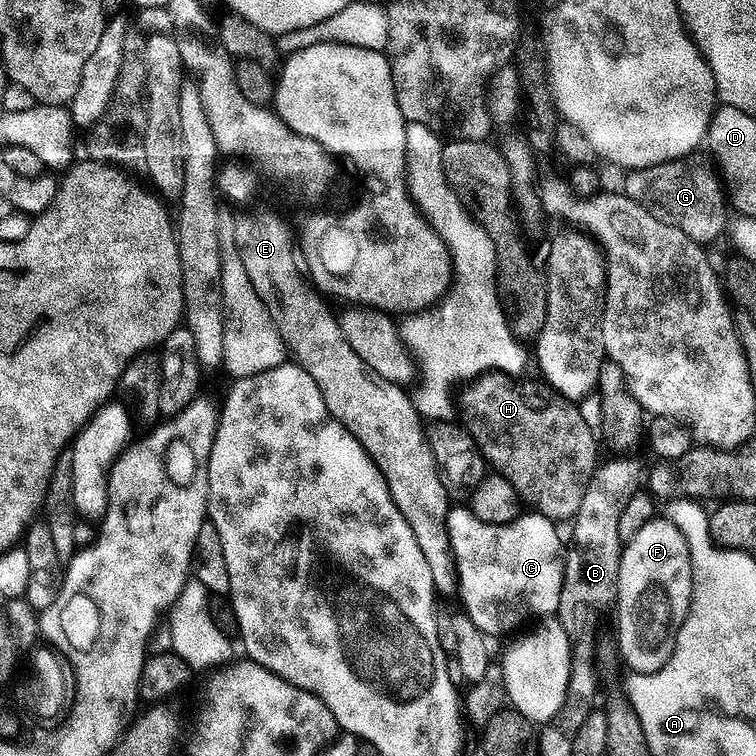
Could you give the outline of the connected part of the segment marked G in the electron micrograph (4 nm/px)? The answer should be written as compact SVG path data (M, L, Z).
M695 152L682 159L631 169L625 176L628 177L622 187L623 195L638 202L638 206L654 214L660 222L681 230L697 244L706 246L723 230L725 233L728 226L726 192L709 155Z

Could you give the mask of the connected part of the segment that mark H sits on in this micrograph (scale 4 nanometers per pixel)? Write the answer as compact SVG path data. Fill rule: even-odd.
M500 374L477 377L463 389L464 393L459 393L458 418L463 421L460 421L463 429L471 433L480 447L485 465L495 475L506 478L506 482L518 490L521 501L529 509L542 513L547 520L553 522L571 521L578 514L578 506L582 506L582 494L586 494L586 486L598 466L597 433L586 426L575 403L553 398L539 383L514 384L510 380L513 379Z

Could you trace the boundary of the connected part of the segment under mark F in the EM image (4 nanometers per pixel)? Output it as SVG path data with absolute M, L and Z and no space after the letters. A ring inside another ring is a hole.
M654 518L623 545L618 566L616 644L629 673L654 674L670 662L678 630L692 601L692 563L686 538L674 522Z

